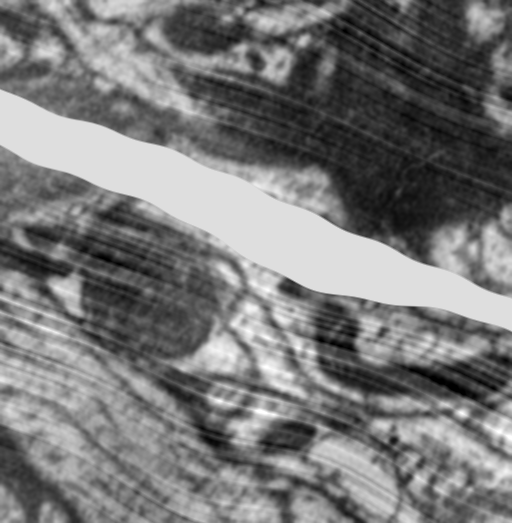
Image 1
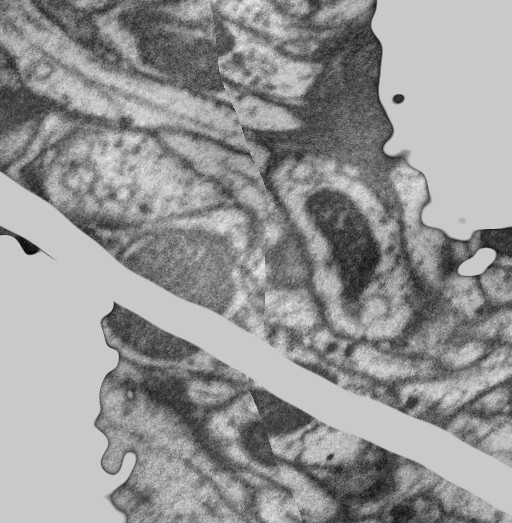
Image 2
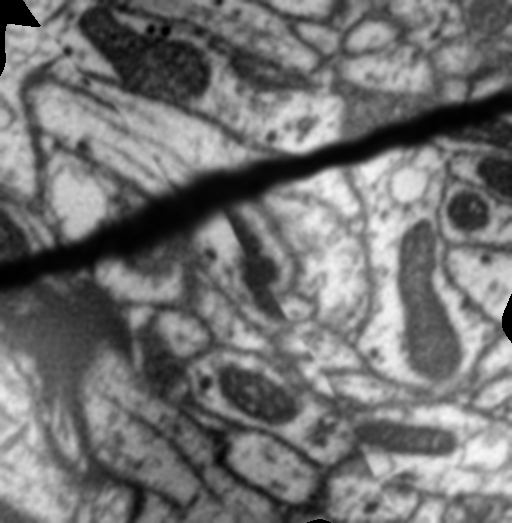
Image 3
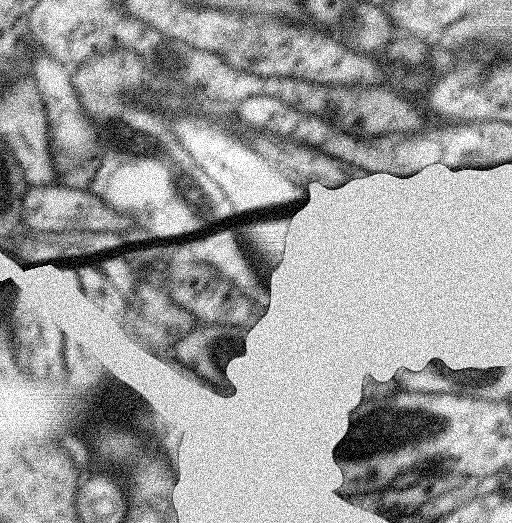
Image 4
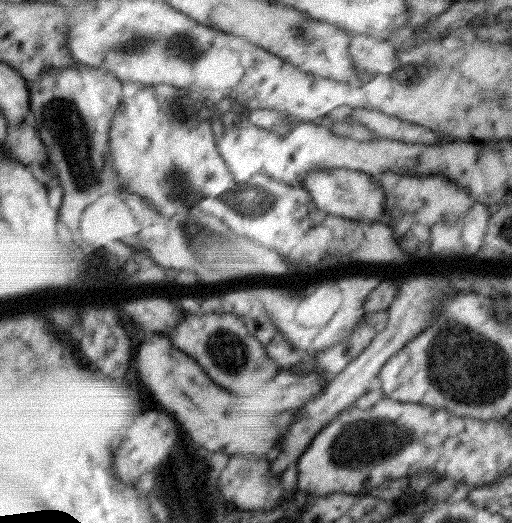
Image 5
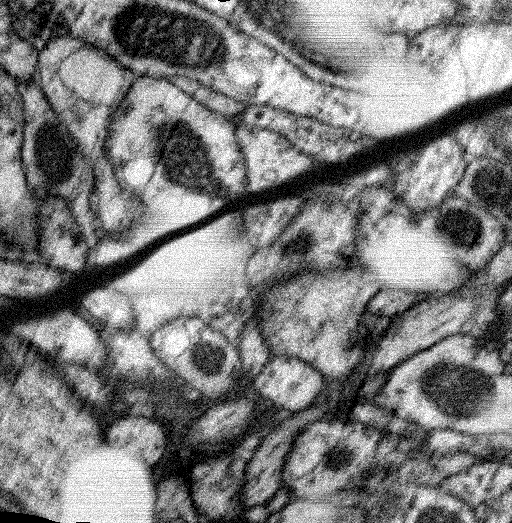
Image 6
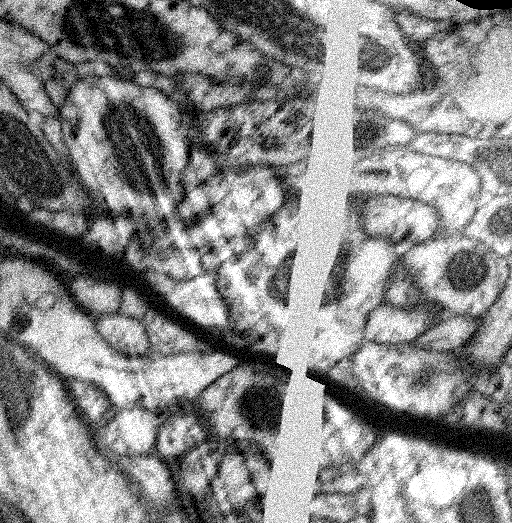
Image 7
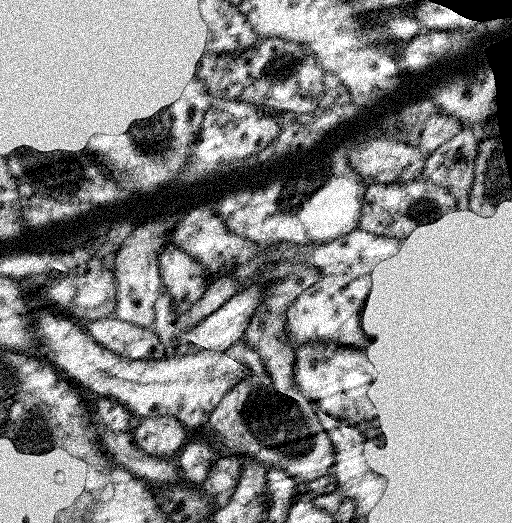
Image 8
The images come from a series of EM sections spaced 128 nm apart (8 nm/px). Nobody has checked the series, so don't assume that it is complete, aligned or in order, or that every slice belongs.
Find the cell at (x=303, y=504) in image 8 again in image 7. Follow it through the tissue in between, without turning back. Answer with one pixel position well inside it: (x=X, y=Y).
(x=340, y=508)

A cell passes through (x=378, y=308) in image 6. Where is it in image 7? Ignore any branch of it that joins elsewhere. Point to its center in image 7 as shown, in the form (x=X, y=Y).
(x=452, y=333)

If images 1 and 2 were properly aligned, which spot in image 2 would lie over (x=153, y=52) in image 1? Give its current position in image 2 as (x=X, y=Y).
(x=155, y=76)

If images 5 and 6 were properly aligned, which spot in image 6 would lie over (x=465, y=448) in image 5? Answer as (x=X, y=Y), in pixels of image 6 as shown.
(x=448, y=456)

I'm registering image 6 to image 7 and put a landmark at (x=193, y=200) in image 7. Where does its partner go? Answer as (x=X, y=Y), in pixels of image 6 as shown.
(x=230, y=188)

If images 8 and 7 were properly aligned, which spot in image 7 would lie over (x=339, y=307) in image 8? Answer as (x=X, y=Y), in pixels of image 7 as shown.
(x=374, y=375)

